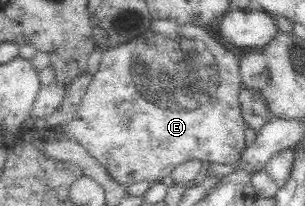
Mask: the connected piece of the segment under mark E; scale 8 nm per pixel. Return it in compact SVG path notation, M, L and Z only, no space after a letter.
M154 19L133 40L117 44L104 52L98 70L87 87L73 118L58 131L37 134L42 142L72 140L99 162L105 172L125 188L136 182L158 183L183 162L200 160L235 165L245 152L246 122L243 118L238 57L207 27L179 23L173 19Z

